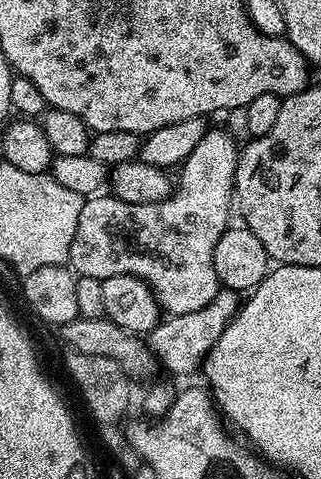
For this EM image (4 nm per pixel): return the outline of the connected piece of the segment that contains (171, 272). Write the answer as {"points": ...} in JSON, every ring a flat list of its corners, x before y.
{"points":[[211,127,205,134,204,138,200,138,200,142,196,145,196,150,189,158,180,165,180,171,176,176,176,187,171,191,167,200,161,200,155,204,125,204,113,198,90,198,85,201,83,210,80,211,80,220,76,225,75,237,72,238,69,267,73,269,78,276,87,276,88,278,96,278,103,281,108,278,116,278,117,276,135,276,138,280,143,280,145,284,154,292,154,296,158,299,158,307,163,313,171,316,179,316,180,314,192,314,192,310,202,310,204,306,208,306,208,302,212,302,212,298,216,298,216,294,220,291,220,285,216,278,216,266,212,266,212,254,216,250,216,242,220,240,220,234,224,234,224,230,231,227,230,212,232,216,232,205,235,203,234,198,234,175,236,174,236,166,238,165,238,154,240,148,225,127]]}

